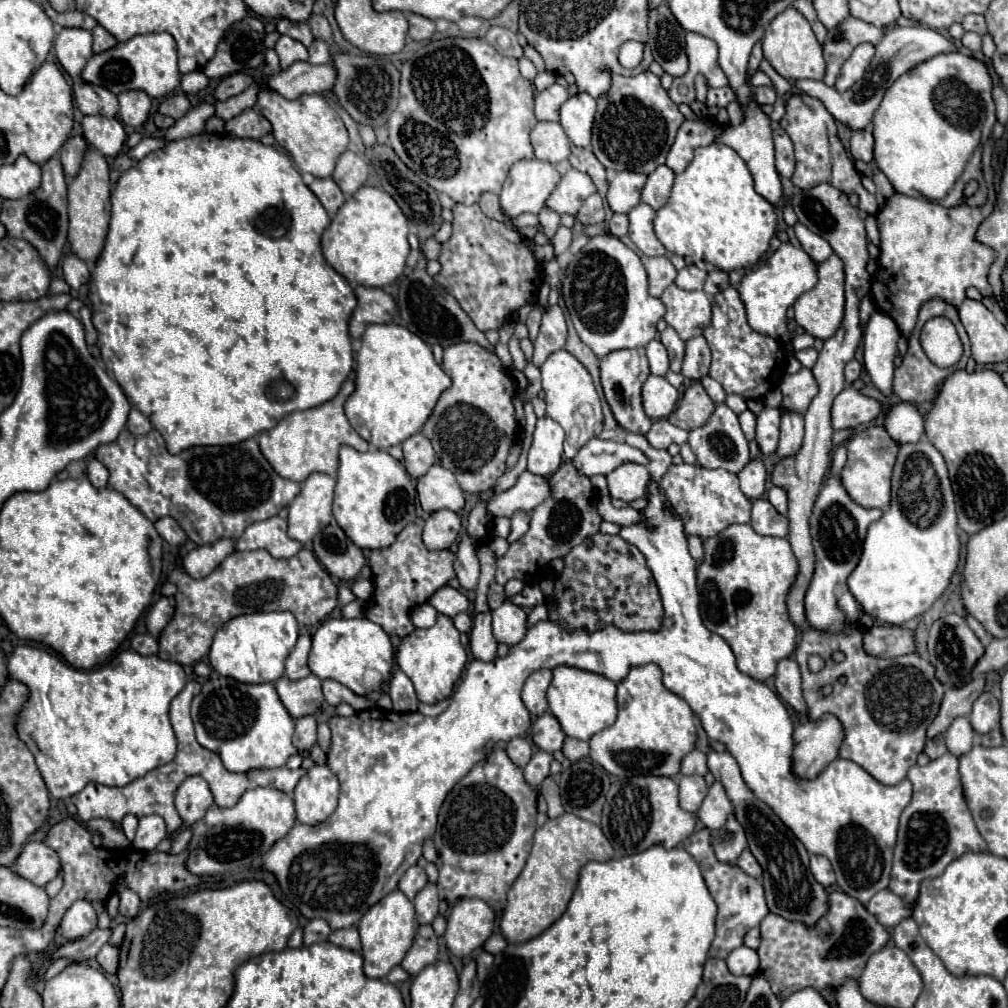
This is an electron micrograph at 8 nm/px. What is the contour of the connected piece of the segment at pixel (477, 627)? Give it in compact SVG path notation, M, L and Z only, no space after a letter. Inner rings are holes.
M477 613L473 619L473 629L469 633L471 653L479 661L497 659L497 641L491 633L491 613Z

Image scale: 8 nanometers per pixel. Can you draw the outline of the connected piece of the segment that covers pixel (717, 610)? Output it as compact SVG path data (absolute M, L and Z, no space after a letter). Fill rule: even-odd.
M729 525L729 529L723 529L715 537L709 537L703 543L703 549L705 555L701 565L697 567L697 589L701 597L703 625L727 641L741 673L757 681L765 681L775 673L777 663L789 657L797 645L797 629L791 625L785 605L789 587L797 575L797 561L791 545L781 537L757 535L751 525Z

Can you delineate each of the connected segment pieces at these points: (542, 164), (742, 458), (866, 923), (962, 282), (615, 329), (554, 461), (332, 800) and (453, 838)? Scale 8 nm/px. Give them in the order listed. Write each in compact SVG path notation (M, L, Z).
M517 161L509 171L499 203L509 217L521 213L537 215L543 209L545 199L557 187L557 181L561 181L561 175L549 161Z
M725 403L715 407L713 417L709 417L709 421L705 425L701 425L701 429L693 429L689 433L689 445L691 445L693 453L697 455L697 465L701 465L705 469L723 467L723 469L727 469L731 473L739 473L749 463L747 439L743 437L737 415Z
M843 891L827 895L829 909L817 925L801 925L801 921L785 921L781 915L769 913L761 921L761 945L757 949L761 967L759 975L765 977L779 1001L803 987L839 989L847 979L859 979L869 957L885 947L889 941L887 929L873 917L865 905Z
M989 141L983 147L983 173L989 187L985 205L959 205L945 209L927 199L913 199L895 193L877 213L877 225L881 233L881 255L877 261L881 269L873 279L871 293L875 305L893 317L905 337L917 321L919 305L931 297L941 297L951 305L961 305L967 287L977 287L987 297L993 295L991 285L987 283L987 271L995 259L995 251L975 241L979 223L993 211L995 205L991 145L993 143Z
M597 235L593 237L579 253L573 255L565 277L565 305L569 309L571 321L585 345L593 349L593 353L601 359L617 349L633 349L645 347L651 339L655 339L655 325L665 315L665 305L661 299L651 297L647 291L647 271L639 259L639 255L627 247L621 239L613 235Z
M549 417L537 421L533 445L527 455L527 469L535 475L549 477L563 463L563 429Z
M313 765L295 787L297 821L317 825L337 809L339 781L323 765Z
M491 749L485 761L477 763L447 795L441 811L439 825L433 837L433 843L439 851L437 869L439 869L439 897L449 903L463 897L477 897L489 903L493 909L505 909L505 897L511 889L513 881L521 873L535 833L535 817L537 817L537 793L523 779L523 771L511 763L503 749Z

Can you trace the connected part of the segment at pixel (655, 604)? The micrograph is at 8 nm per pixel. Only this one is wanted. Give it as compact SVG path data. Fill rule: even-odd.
M595 533L593 537L587 537L581 545L573 547L563 561L565 567L555 581L551 595L553 601L549 603L549 607L553 607L549 611L549 621L561 621L565 629L585 629L589 633L593 633L593 629L601 629L601 625L617 625L617 629L625 629L627 633L661 629L661 617L665 615L661 605L661 595L645 563L643 553L635 545L629 545L619 535ZM599 579L605 579L607 583L601 585Z

